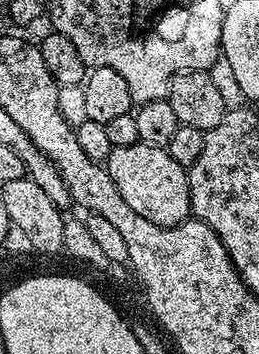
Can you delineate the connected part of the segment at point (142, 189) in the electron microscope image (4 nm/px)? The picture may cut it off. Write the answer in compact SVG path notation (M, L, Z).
M140 144L113 147L104 168L112 183L116 183L120 199L124 199L124 203L128 203L136 215L144 215L144 219L160 227L178 225L191 216L188 170L180 167L180 163L176 163L166 149Z

